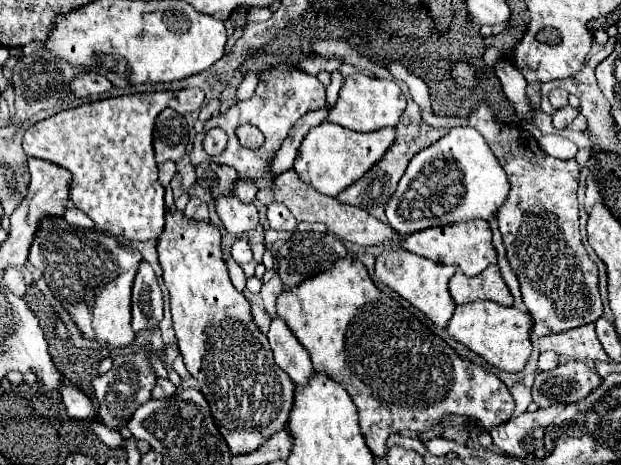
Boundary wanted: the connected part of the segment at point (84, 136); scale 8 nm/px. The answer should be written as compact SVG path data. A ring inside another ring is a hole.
M184 88L176 92L144 92L88 102L30 126L24 134L24 152L32 158L54 162L72 172L74 182L70 186L70 200L76 204L76 208L94 220L98 230L120 236L122 240L156 240L164 230L164 188L158 182L152 152L154 118L164 108L174 108L176 112L196 112L202 102L204 92L200 88Z

